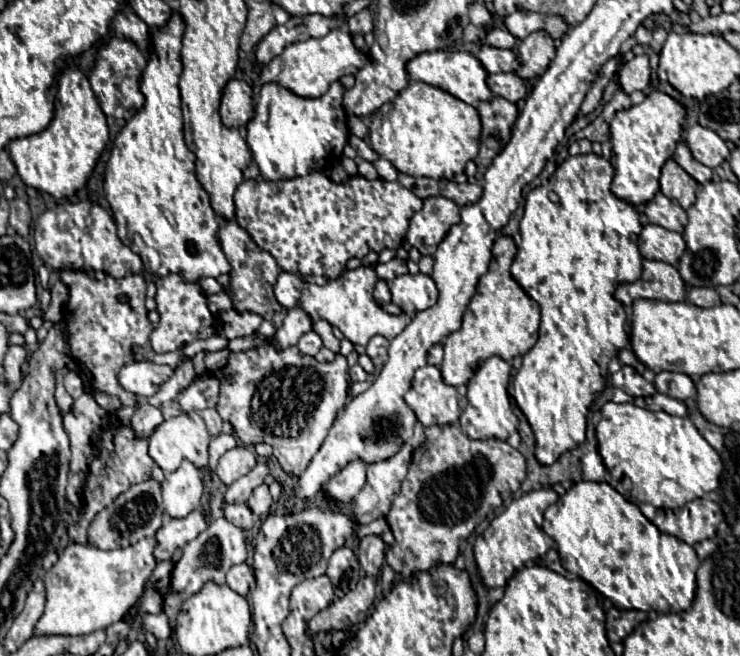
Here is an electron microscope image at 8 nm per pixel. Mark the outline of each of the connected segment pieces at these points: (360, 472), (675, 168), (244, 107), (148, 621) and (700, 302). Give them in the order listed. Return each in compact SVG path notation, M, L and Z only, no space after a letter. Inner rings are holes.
M360 460L350 462L348 466L344 466L328 484L326 484L326 492L332 500L336 502L350 502L360 488L366 482L366 464Z
M672 158L664 164L660 176L660 192L666 198L676 200L686 210L696 202L696 186L698 182L686 174Z
M232 78L222 96L220 116L228 128L244 128L254 118L254 94L244 80Z
M158 612L158 614L150 614L150 616L142 616L142 624L148 632L152 632L158 640L168 640L172 636L172 626L170 626L170 618L166 616L166 612Z
M690 288L688 302L700 306L700 308L712 308L712 306L720 304L720 296L714 288Z

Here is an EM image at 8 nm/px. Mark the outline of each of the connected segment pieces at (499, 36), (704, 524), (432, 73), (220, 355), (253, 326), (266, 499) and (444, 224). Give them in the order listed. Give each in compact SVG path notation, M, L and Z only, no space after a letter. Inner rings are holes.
M492 28L486 36L486 42L494 48L516 48L516 38L508 32L508 30L500 30L500 28Z
M698 498L680 510L658 510L654 524L660 532L672 534L686 544L696 544L716 536L718 524L724 520L720 506L712 500Z
M424 52L418 54L414 60L408 62L408 74L414 80L438 86L452 96L464 100L466 104L478 104L478 102L490 102L494 98L490 86L488 86L488 72L482 66L482 62L468 54L468 52Z
M220 350L220 352L208 352L208 354L206 354L206 358L204 358L206 368L208 368L208 370L212 370L212 372L220 370L220 368L222 368L222 364L226 364L226 356L228 356L228 354L230 354L228 350Z
M236 310L224 312L220 320L222 320L220 334L226 336L228 340L238 338L238 336L250 336L250 334L256 334L256 330L258 330L260 324L262 324L262 316L260 316L260 314L256 314L256 312L244 312L244 314L238 314Z
M260 484L258 488L254 488L254 492L248 498L248 506L256 516L266 516L270 512L272 498L270 498L270 490L266 484Z
M444 196L426 198L424 208L410 220L406 240L420 250L420 254L434 254L450 226L458 224L460 206Z

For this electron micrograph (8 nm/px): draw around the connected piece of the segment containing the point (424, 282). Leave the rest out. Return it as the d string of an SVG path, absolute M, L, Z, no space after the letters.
M422 272L396 276L390 282L390 292L392 292L392 302L410 316L434 306L438 298L434 280Z

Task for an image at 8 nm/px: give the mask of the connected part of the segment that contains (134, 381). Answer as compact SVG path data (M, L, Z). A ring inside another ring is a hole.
M134 362L122 368L122 376L118 376L118 380L128 392L150 398L166 380L172 378L172 374L174 370L170 366L160 366L154 362Z

